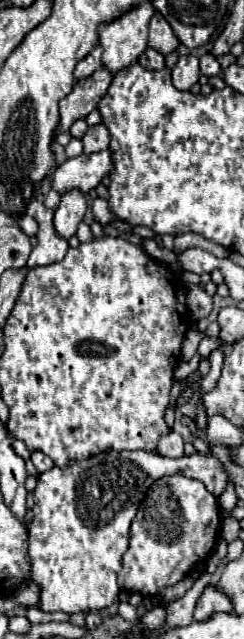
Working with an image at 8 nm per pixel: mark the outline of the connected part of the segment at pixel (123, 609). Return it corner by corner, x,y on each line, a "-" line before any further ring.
120,601
120,605
118,605
118,613
126,619
126,621
130,621
130,623
134,623
140,615
138,615
138,609
134,609
130,603
126,603
126,601

